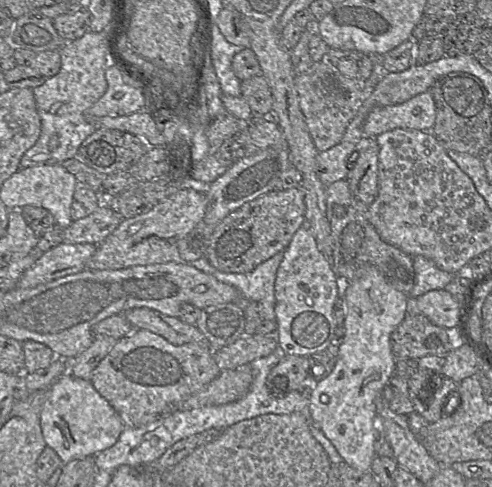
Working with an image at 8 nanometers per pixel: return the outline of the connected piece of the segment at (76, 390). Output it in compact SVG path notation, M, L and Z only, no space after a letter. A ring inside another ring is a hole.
M70 373L61 375L47 389L40 426L45 443L57 453L63 464L94 456L111 447L126 427L117 411L97 392L90 380Z

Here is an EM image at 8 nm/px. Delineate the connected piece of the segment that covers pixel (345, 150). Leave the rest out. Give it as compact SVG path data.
M341 141L330 149L318 153L317 174L326 187L335 181L346 179L351 159L354 158L355 162L355 151L354 143Z

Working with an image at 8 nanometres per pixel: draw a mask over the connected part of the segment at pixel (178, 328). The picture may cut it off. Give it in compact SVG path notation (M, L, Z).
M133 308L123 313L134 329L143 329L158 334L175 345L207 343L204 334L196 325L182 322L149 308Z

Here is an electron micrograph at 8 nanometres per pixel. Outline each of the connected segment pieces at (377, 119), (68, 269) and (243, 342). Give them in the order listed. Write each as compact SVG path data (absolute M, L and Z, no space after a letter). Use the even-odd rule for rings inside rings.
M426 91L401 104L374 108L363 124L363 136L376 137L396 128L431 130L435 119L435 103Z
M63 242L57 247L39 253L32 267L26 270L16 287L27 289L79 273L87 269L87 263L97 249L94 244Z
M278 334L242 336L233 344L213 350L213 358L221 371L248 365L278 349Z

